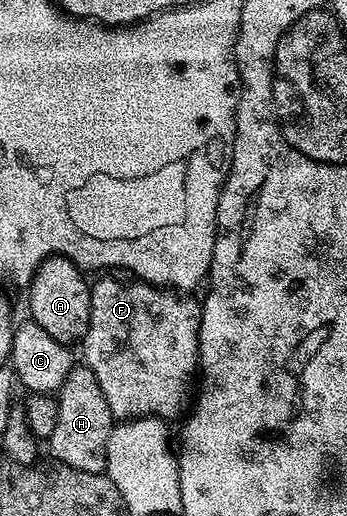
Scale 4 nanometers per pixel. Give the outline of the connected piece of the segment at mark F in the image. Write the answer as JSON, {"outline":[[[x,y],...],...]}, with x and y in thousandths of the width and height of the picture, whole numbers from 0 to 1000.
{"outline":[[[300,533],[291,545],[268,543],[259,558],[265,562],[265,593],[259,595],[259,626],[254,640],[236,663],[242,674],[239,705],[251,707],[259,719],[282,734],[282,750],[294,750],[294,766],[305,766],[305,781],[317,789],[326,810],[378,812],[386,808],[470,808],[499,812],[519,798],[527,802],[548,785],[548,762],[542,769],[542,752],[556,752],[559,733],[571,723],[571,702],[576,696],[576,595],[579,585],[562,583],[553,572],[533,572],[519,564],[487,564],[470,556],[424,550],[401,541],[372,543],[372,552],[357,545],[331,545],[331,535]]]}

